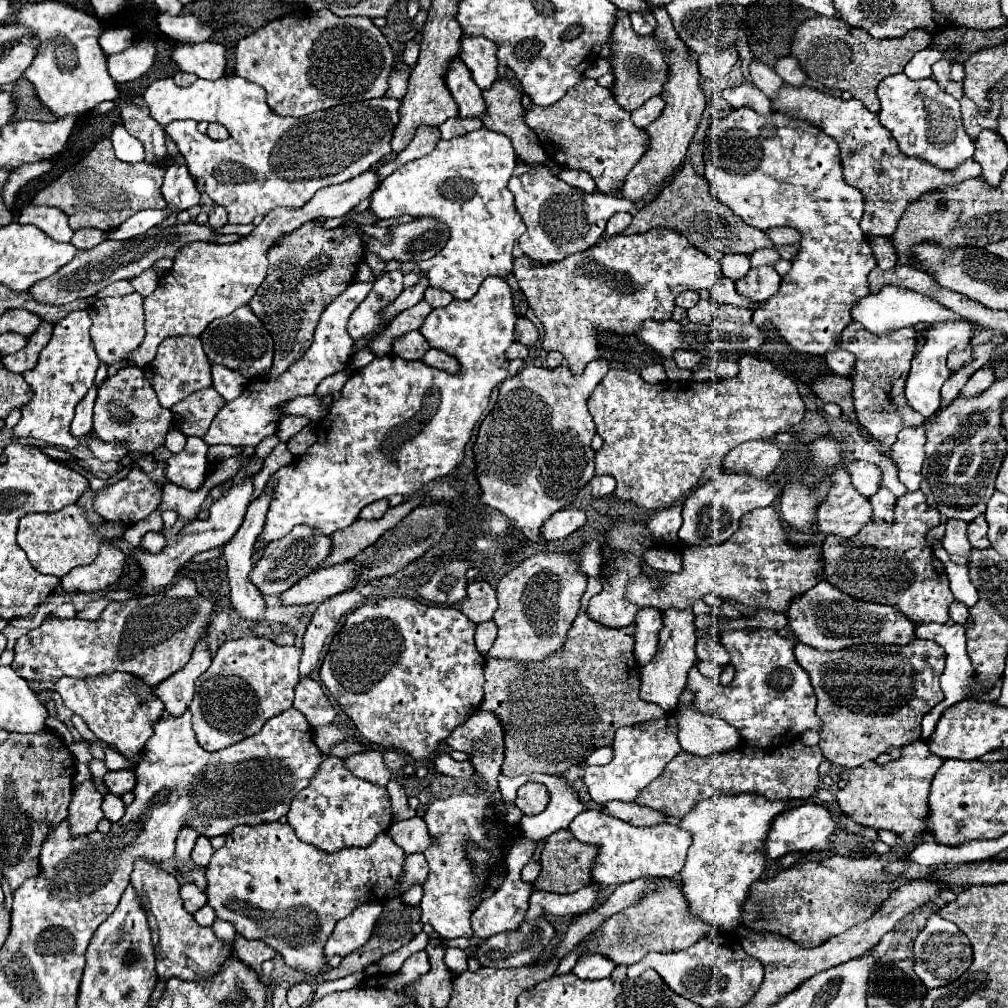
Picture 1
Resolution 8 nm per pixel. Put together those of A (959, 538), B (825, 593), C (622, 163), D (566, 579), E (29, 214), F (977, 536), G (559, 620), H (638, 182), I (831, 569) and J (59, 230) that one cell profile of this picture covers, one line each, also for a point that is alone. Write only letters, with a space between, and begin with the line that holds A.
A
B
C
D G
E J
F
H
I

